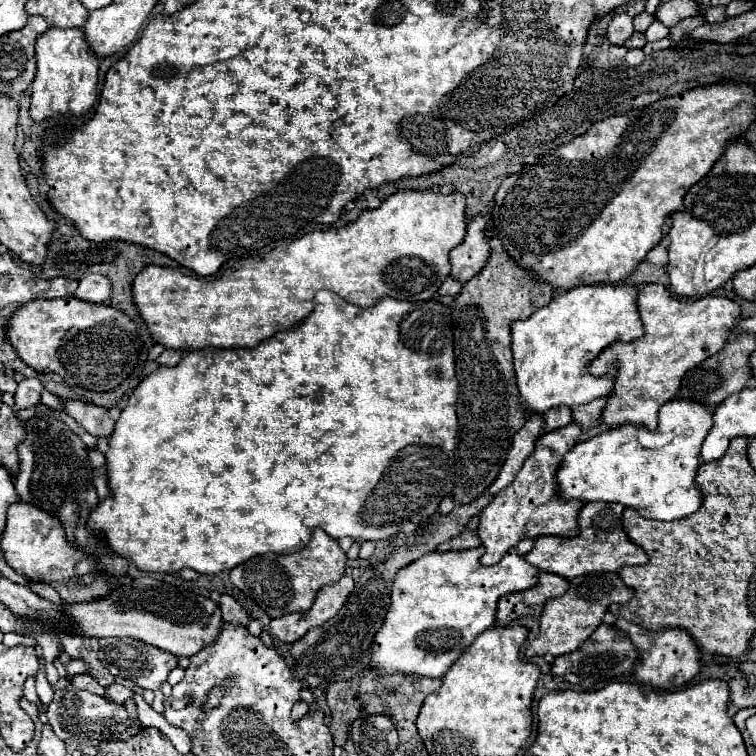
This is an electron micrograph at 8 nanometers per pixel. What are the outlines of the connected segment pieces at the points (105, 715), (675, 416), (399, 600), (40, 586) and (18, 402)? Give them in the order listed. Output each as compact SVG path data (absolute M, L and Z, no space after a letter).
M71 685L61 691L55 691L55 697L45 713L47 713L49 725L53 727L55 735L59 739L63 739L65 743L81 743L81 741L89 741L89 739L97 739L97 741L129 739L129 737L137 735L141 729L141 721L133 721L127 715L125 705L115 705L113 701L107 701L101 695L95 695L89 691L79 691Z
M673 399L673 401L669 401L669 403L665 403L665 405L661 407L661 411L659 411L659 425L657 425L655 431L647 431L647 429L643 429L643 427L639 427L639 425L635 425L635 427L633 427L633 425L629 425L629 427L623 425L623 427L617 427L617 429L603 431L603 433L599 433L599 435L595 435L595 437L589 437L587 441L577 443L577 445L565 455L565 459L563 459L563 463L561 463L559 471L557 471L559 493L561 493L563 499L581 499L583 503L591 503L591 501L623 503L625 507L637 509L637 513L639 513L641 517L645 517L645 519L659 519L659 521L683 519L683 517L695 513L695 511L701 507L701 503L703 503L701 491L699 491L699 489L693 489L693 485L695 485L695 473L697 473L697 469L699 469L699 465L701 465L701 463L699 463L699 451L701 451L701 445L703 445L703 441L705 441L705 437L707 437L707 433L709 433L711 421L713 421L713 411L711 411L711 409L703 409L703 405L695 405L693 401Z
M477 547L477 549L465 549L465 551L447 551L447 553L437 553L437 551L433 551L433 553L427 553L427 555L419 557L415 563L403 567L403 569L395 575L393 589L391 589L391 607L389 607L389 613L387 613L387 617L385 617L383 627L381 627L381 629L377 631L377 635L375 635L375 643L371 645L371 651L373 651L373 653L371 653L371 665L373 665L375 669L379 669L381 673L417 673L417 675L421 675L421 677L439 677L439 679L441 679L441 677L449 671L449 667L459 659L459 655L475 641L475 637L477 637L479 633L483 633L485 629L489 629L489 627L495 623L497 601L499 601L501 597L505 597L505 595L519 593L519 591L527 591L527 589L531 589L531 587L537 583L539 571L537 571L531 563L527 563L525 557L521 557L521 555L517 553L517 549L511 549L511 553L507 553L507 557L503 557L497 565L491 565L491 567L481 565L479 559L481 559L481 547Z
M31 581L29 583L29 589L31 591L35 591L39 597L43 597L43 599L47 599L47 601L51 601L51 603L63 603L61 601L61 597L59 597L59 593L51 587L51 585L47 585L47 583L37 583L37 581Z
M23 379L15 391L13 413L17 415L17 411L21 411L21 409L29 409L29 407L39 405L41 391L43 391L43 383L39 379Z

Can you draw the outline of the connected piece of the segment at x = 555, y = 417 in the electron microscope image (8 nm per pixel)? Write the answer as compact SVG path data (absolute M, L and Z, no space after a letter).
M551 409L551 413L545 413L545 431L555 431L571 421L571 409Z

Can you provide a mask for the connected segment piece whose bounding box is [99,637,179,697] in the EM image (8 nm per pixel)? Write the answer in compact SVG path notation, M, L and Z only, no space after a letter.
M101 639L99 641L101 649L99 649L99 661L109 669L111 675L119 677L119 679L131 679L135 681L137 687L143 689L151 689L155 693L155 697L161 697L161 685L167 681L167 675L171 669L177 667L177 657L163 651L163 649L155 649L143 641L135 641L135 639Z

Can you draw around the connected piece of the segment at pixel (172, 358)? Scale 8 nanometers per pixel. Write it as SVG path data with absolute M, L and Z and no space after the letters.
M165 349L165 351L161 353L161 357L159 357L159 363L173 367L175 363L181 361L183 355L185 355L185 351L181 351L181 349L179 349L179 351L175 351L175 349Z

